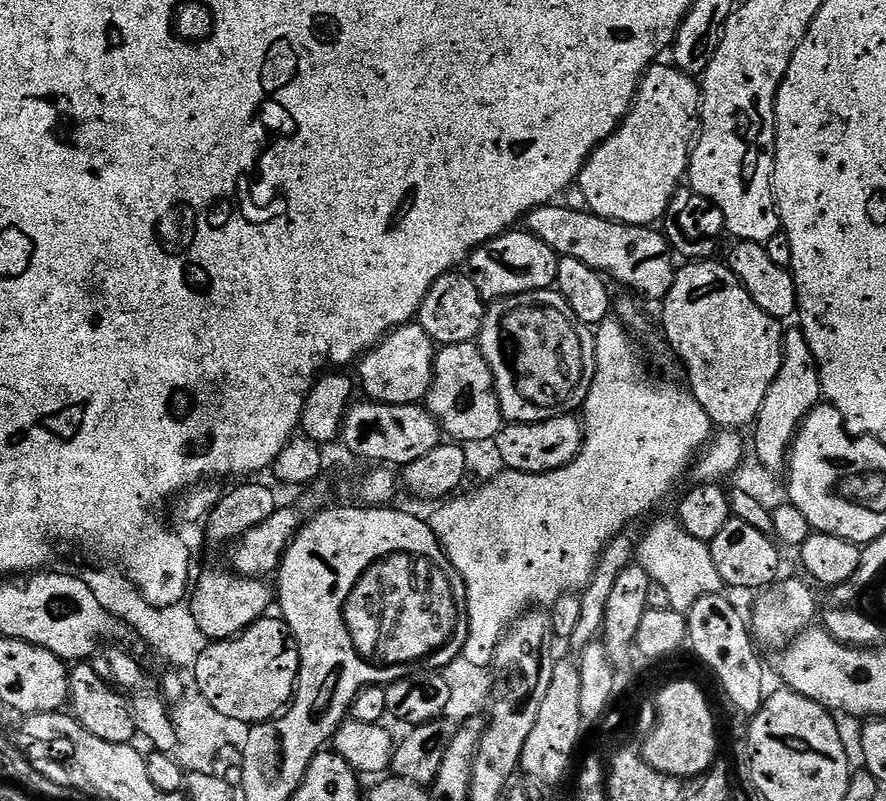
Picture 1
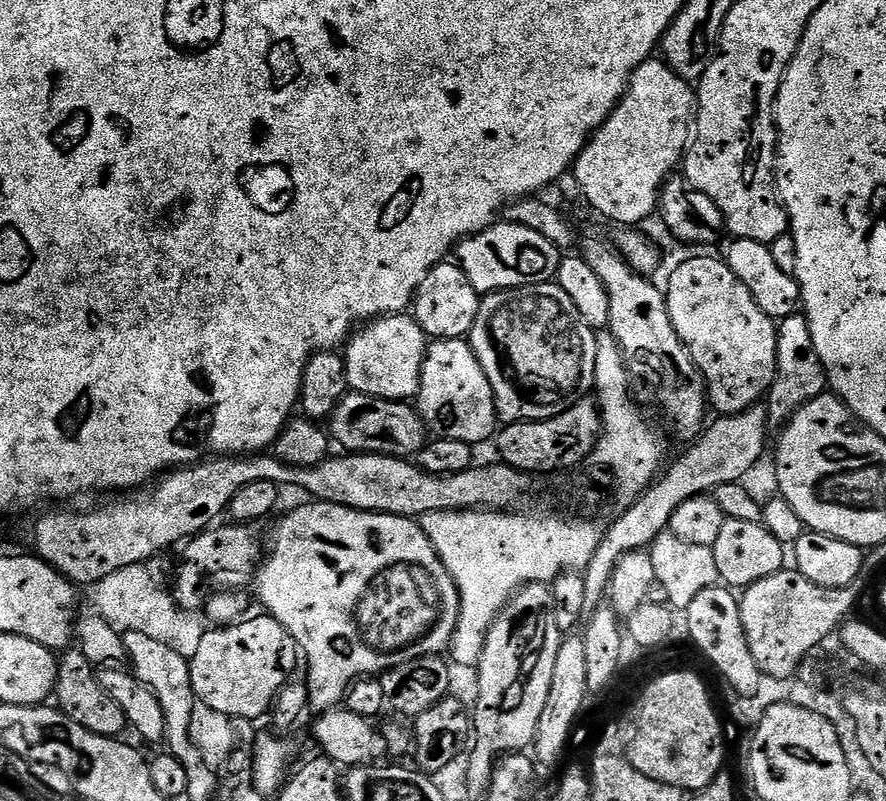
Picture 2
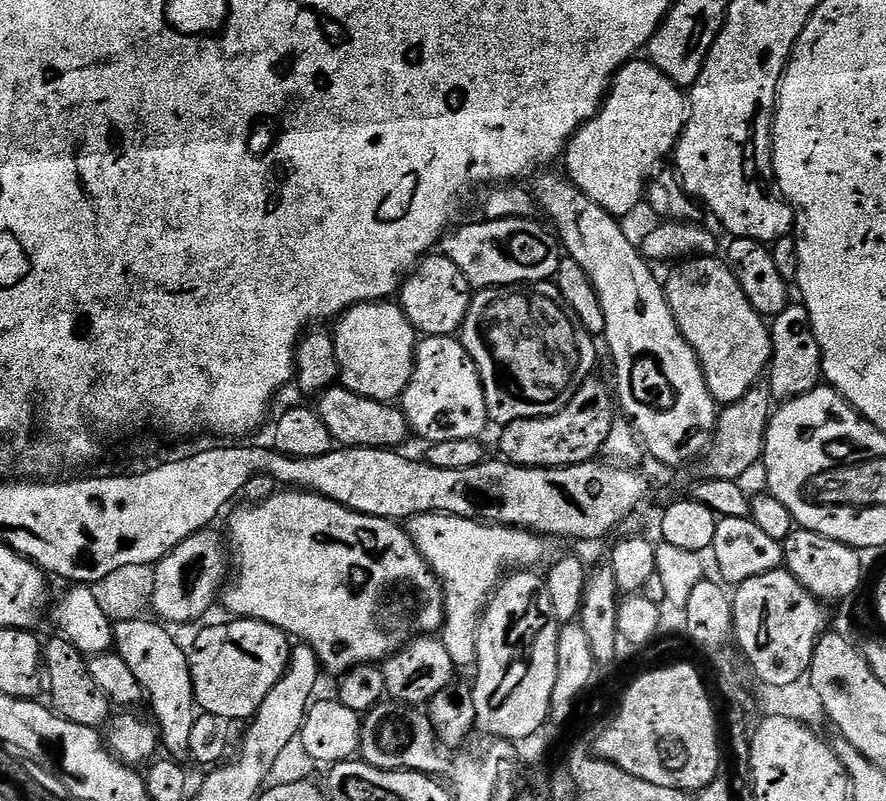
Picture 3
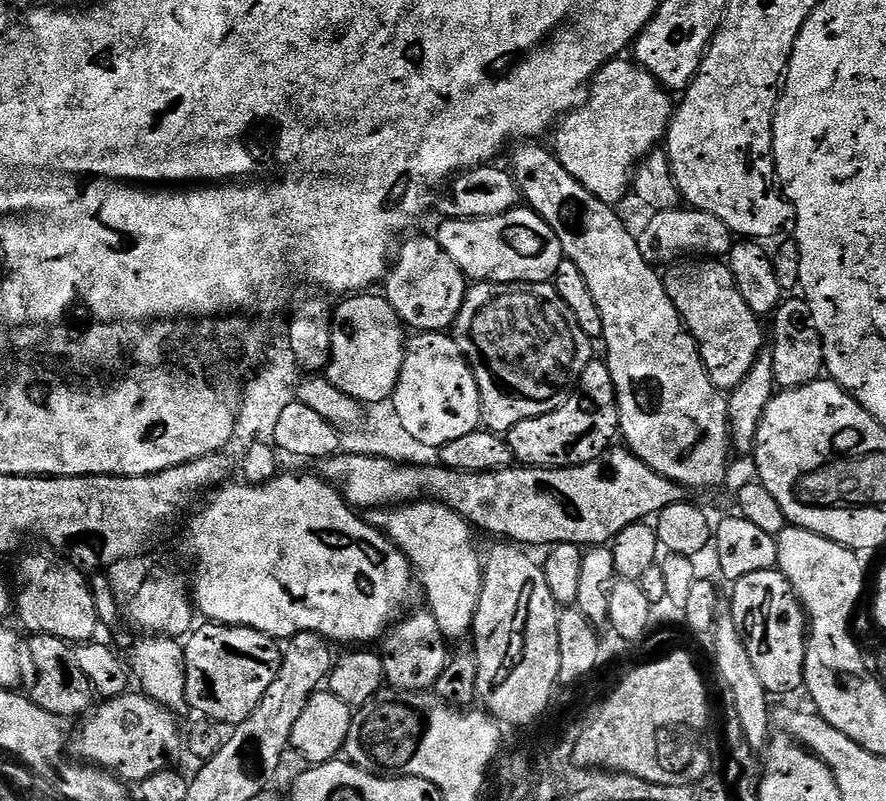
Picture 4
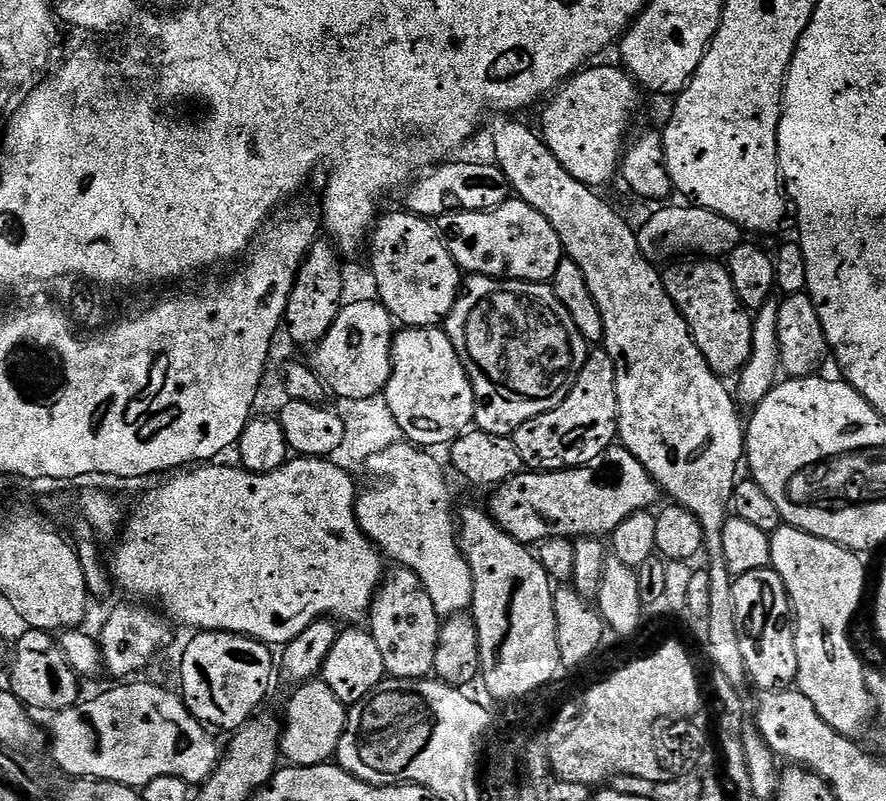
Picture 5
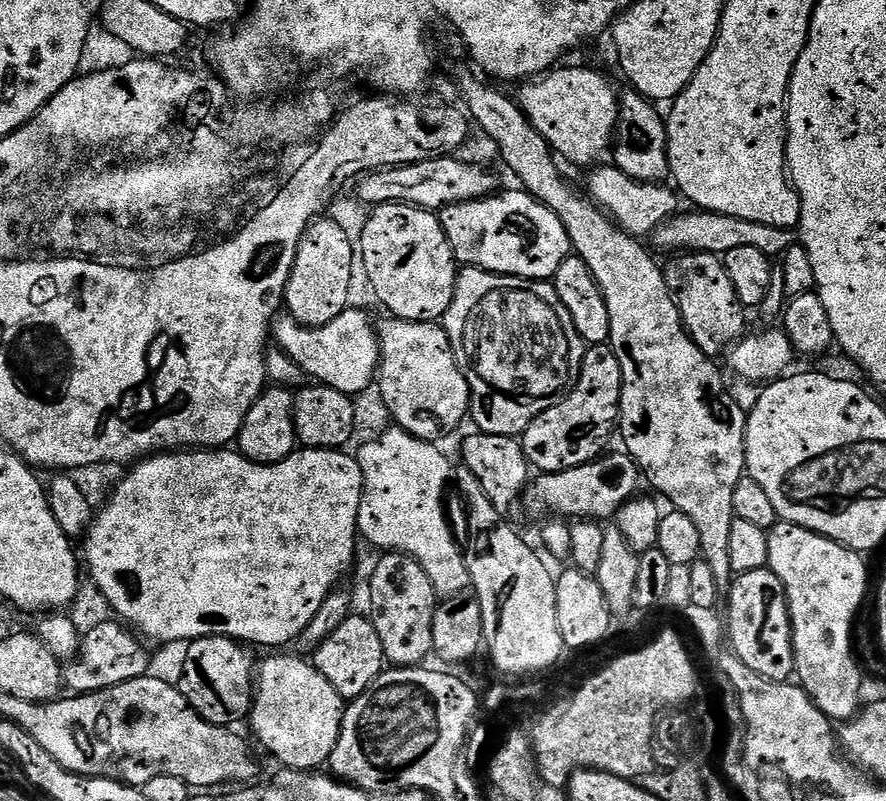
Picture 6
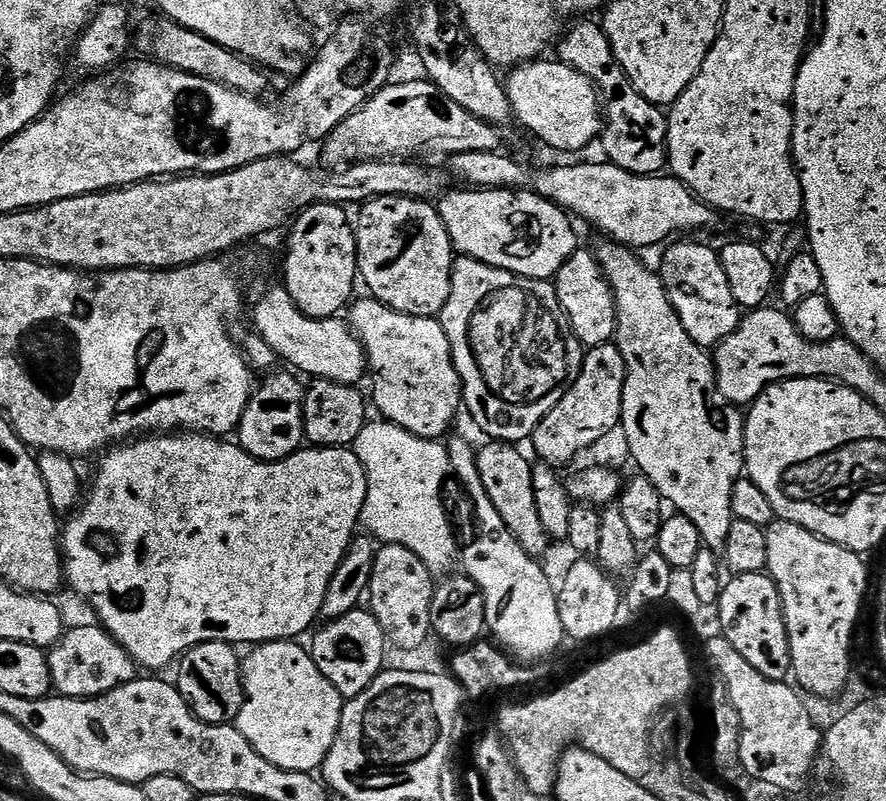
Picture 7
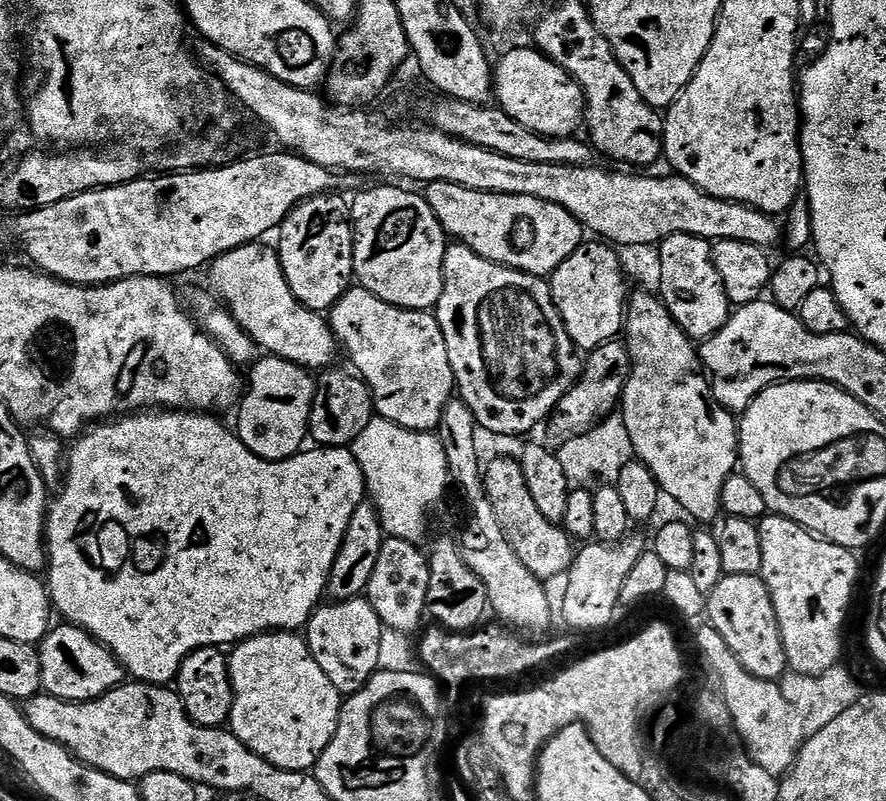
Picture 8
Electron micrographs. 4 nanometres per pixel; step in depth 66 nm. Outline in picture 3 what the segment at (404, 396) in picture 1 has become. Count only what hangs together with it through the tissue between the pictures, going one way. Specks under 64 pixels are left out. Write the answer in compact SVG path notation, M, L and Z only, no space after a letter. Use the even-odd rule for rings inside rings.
M396 302L356 304L334 324L339 383L371 400L399 401L412 377L418 333Z

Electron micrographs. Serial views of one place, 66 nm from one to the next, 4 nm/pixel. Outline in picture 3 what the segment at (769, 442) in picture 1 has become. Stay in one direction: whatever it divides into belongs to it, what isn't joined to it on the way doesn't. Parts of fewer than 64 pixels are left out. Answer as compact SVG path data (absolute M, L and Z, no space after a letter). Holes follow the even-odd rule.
M792 302L782 314L774 317L770 324L772 334L772 359L766 373L766 387L772 392L772 399L776 402L793 400L810 390L821 387L824 367L822 366L822 354L818 346L818 338L814 338L814 330L810 322L810 314L804 309L803 303Z

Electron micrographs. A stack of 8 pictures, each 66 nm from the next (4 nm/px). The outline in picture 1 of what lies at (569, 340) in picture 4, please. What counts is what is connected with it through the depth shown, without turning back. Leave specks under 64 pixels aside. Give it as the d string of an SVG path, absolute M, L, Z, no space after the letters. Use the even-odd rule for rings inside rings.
M523 292L491 301L484 309L478 347L492 371L496 396L500 400L500 414L505 421L537 424L550 418L571 416L583 409L596 373L596 338L593 329L582 323L574 310L570 310L560 292Z

